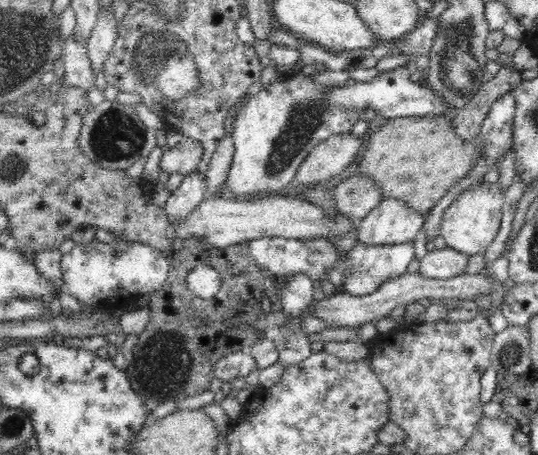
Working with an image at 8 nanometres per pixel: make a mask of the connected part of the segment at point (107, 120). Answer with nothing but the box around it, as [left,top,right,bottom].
[79,100,157,169]

